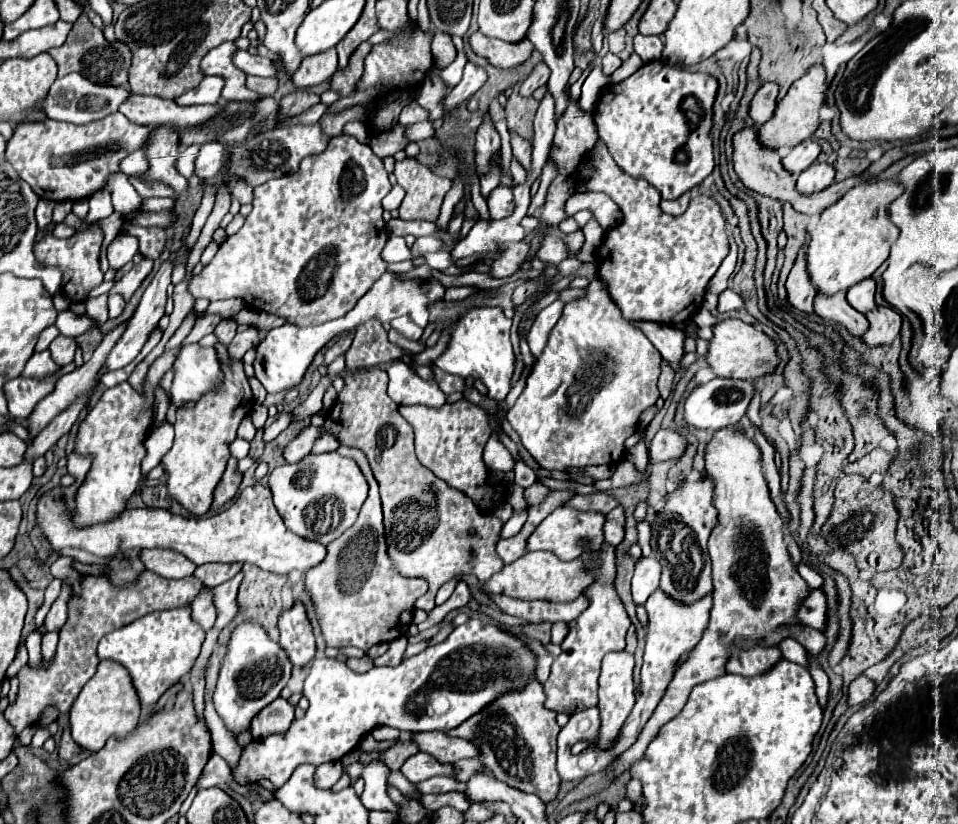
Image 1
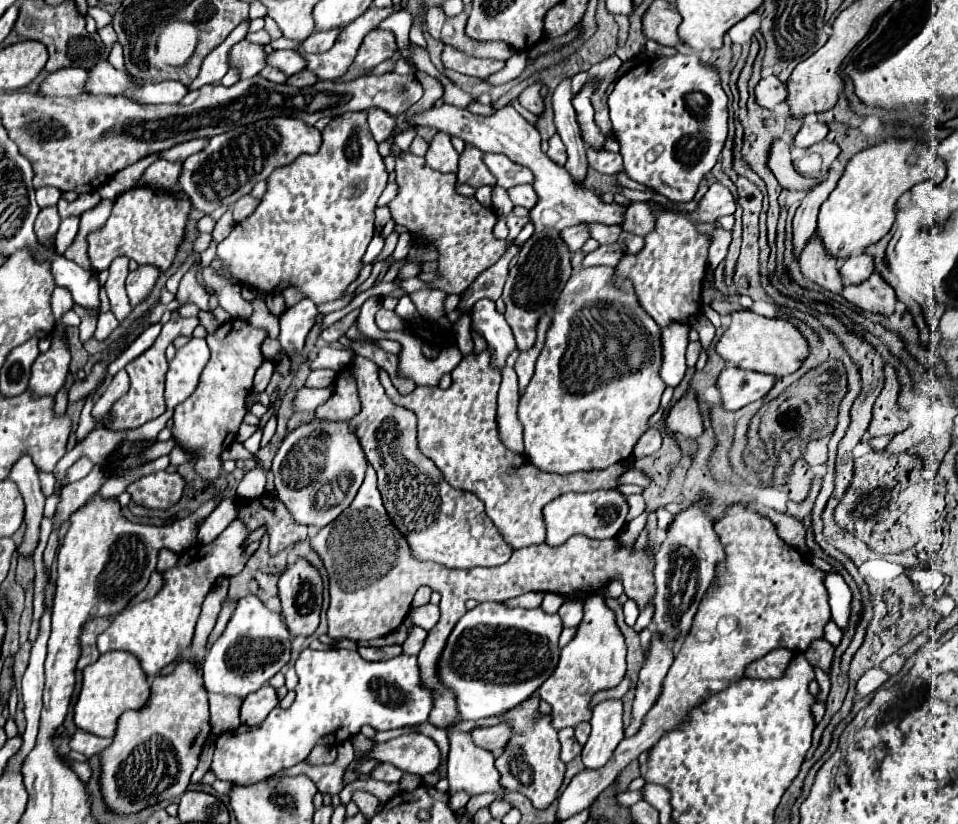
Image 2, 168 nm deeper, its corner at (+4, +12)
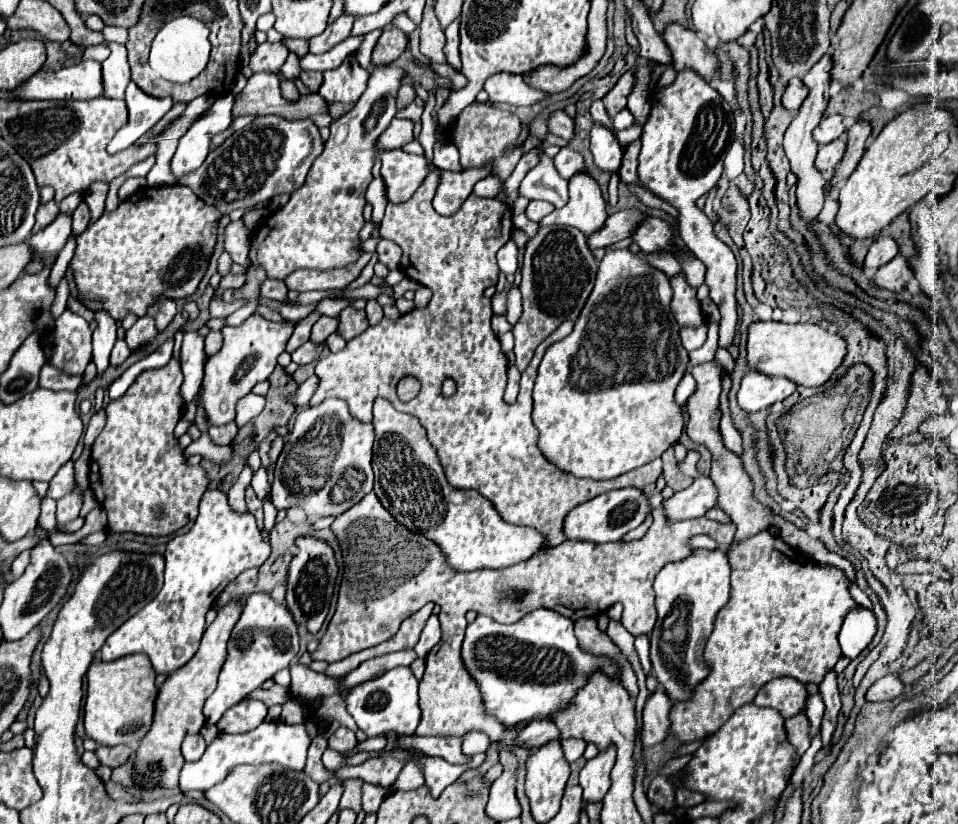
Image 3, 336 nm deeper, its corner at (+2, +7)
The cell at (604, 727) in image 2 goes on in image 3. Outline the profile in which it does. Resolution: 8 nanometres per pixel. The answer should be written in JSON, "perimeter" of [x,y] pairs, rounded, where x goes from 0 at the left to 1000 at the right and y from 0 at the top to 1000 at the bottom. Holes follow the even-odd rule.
{"perimeter":[[[639,908],[635,913],[626,913],[622,920],[614,922],[612,930],[605,937],[605,954],[608,954],[608,966],[612,976],[628,973],[635,954],[637,954],[637,934],[639,934]]]}

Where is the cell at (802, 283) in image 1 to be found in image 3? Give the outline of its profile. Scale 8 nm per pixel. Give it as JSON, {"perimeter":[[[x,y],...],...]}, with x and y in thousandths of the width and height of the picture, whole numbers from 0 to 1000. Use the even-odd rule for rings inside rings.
{"perimeter":[[[894,146],[887,155],[885,155],[885,180],[883,180],[883,187],[877,197],[877,201],[873,204],[873,211],[871,216],[866,218],[868,226],[877,226],[879,221],[885,218],[885,214],[891,209],[894,199],[898,197],[900,187],[902,187],[902,177],[904,177],[904,170],[910,160],[910,153],[908,148],[904,146]]]}

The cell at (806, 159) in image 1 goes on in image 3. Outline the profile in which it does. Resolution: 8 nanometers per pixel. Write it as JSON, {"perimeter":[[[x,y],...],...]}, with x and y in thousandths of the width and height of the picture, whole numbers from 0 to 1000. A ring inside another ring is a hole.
{"perimeter":[[[868,138],[868,141],[856,146],[856,150],[854,150],[852,158],[850,158],[850,170],[852,170],[854,175],[866,175],[868,170],[877,167],[881,160],[883,160],[881,141]]]}

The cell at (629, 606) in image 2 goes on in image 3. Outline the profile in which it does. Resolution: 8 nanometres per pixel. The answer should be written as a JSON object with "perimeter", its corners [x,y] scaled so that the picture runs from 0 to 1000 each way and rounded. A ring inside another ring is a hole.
{"perimeter":[[[674,771],[666,772],[662,778],[662,785],[666,794],[671,814],[675,820],[681,812],[677,799],[678,779],[676,773]]]}

